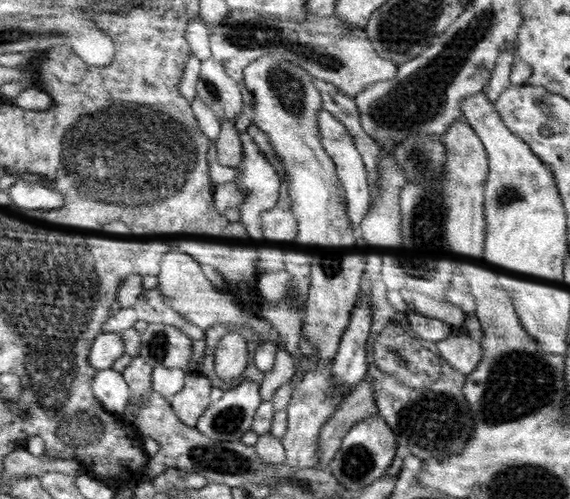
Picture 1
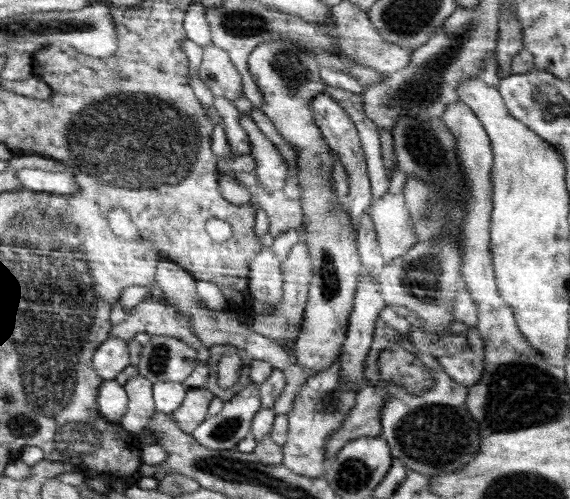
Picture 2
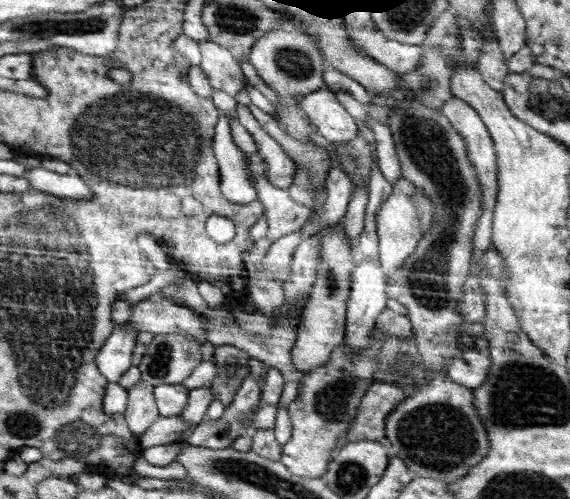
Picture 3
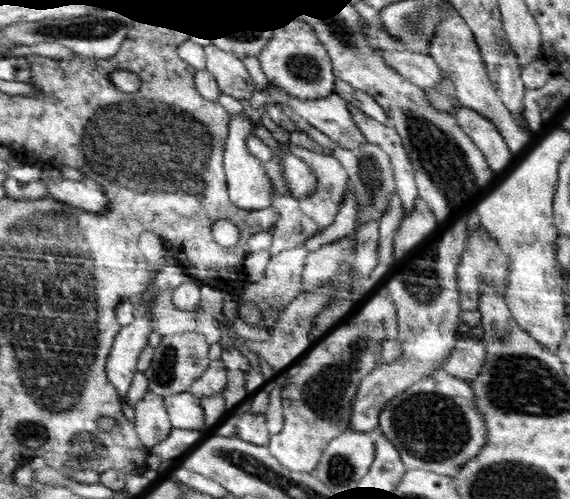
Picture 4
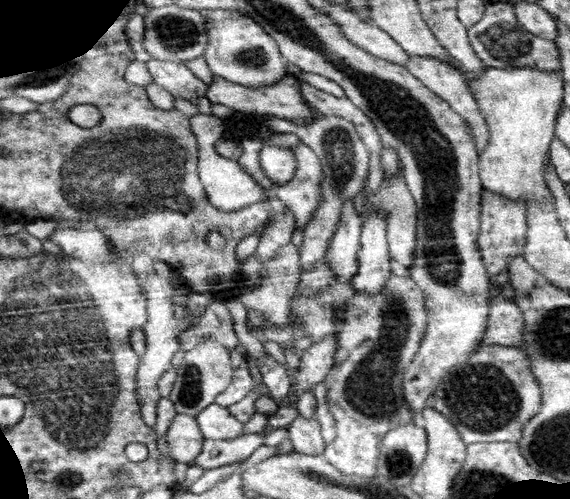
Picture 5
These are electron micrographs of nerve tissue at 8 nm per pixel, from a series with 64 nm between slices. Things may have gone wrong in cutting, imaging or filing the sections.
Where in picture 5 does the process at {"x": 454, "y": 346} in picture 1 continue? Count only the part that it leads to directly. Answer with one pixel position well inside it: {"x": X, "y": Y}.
{"x": 507, "y": 325}

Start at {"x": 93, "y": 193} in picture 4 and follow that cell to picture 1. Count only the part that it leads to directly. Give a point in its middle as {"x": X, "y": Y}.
{"x": 30, "y": 196}

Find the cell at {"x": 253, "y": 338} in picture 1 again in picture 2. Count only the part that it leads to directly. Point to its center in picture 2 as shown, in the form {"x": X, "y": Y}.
{"x": 216, "y": 352}

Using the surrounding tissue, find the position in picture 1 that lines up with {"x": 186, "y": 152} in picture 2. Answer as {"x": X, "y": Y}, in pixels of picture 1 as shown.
{"x": 184, "y": 164}

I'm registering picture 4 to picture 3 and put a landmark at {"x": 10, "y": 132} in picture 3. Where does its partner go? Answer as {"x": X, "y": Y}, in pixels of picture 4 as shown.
{"x": 13, "y": 136}

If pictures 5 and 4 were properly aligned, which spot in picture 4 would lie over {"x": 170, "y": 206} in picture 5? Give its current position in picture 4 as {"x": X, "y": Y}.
{"x": 189, "y": 188}

